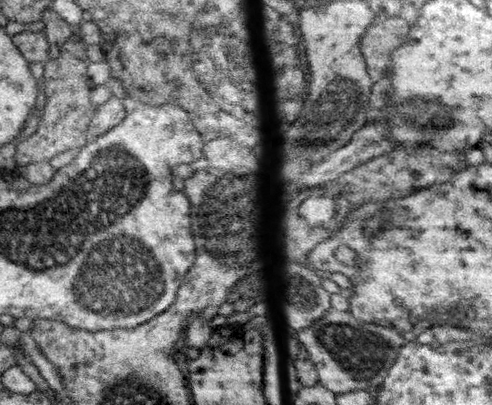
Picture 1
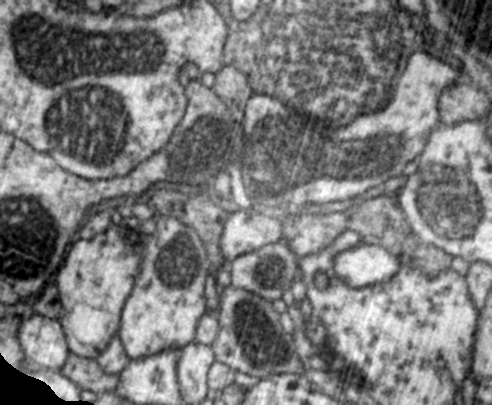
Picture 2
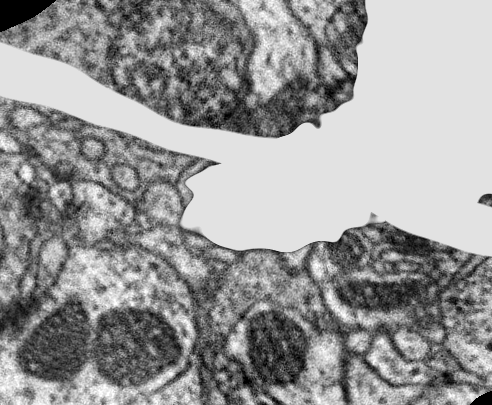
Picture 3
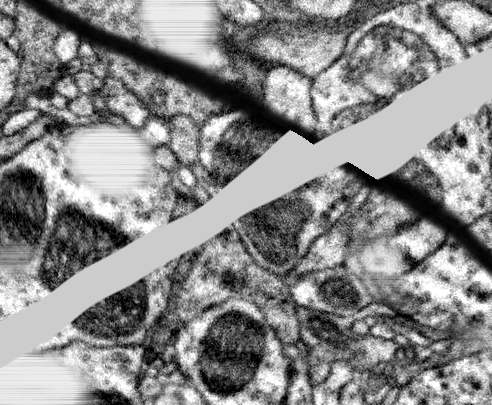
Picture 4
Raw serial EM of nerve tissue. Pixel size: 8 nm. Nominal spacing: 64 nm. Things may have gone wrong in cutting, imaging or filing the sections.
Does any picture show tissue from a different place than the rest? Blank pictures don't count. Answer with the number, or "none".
none

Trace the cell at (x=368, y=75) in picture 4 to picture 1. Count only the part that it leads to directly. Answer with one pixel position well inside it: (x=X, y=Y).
(x=449, y=83)

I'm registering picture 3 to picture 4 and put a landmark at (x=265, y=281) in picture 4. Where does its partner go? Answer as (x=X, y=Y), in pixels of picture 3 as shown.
(x=275, y=265)

